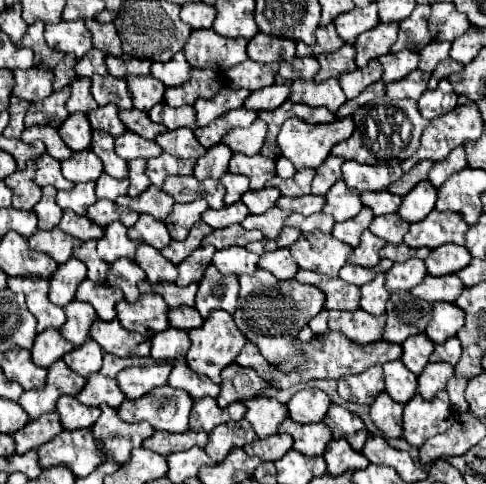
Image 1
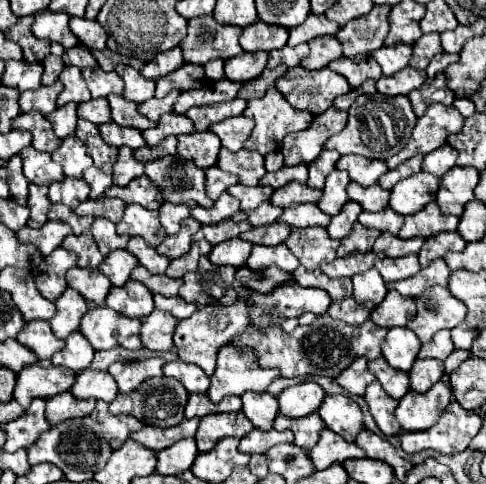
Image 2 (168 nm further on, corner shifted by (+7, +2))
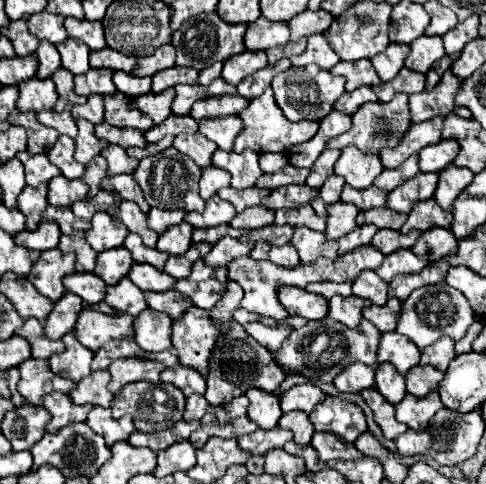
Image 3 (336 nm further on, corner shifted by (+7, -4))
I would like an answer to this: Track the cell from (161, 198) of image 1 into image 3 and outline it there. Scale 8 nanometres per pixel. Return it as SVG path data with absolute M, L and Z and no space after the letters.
M130 174L106 176L106 178L102 180L102 188L104 188L104 190L114 190L114 192L118 192L118 196L120 196L122 200L132 200L132 202L136 202L136 204L140 206L140 210L142 210L144 214L148 214L150 206L146 204L140 186L136 184L136 180L134 180Z

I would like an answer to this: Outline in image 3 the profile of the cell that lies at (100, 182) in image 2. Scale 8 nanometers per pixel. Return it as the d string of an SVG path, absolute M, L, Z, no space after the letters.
M96 156L96 160L92 160L92 164L86 164L86 172L82 176L82 180L90 186L88 196L96 196L100 190L100 180L106 176L106 160L102 156Z

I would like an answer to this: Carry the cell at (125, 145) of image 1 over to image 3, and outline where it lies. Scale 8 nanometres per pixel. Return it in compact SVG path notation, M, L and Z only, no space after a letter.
M102 122L94 128L94 134L98 138L104 138L108 140L110 144L118 144L122 148L130 148L130 146L144 146L146 140L144 140L144 134L142 132L136 132L132 128L112 128L110 124Z

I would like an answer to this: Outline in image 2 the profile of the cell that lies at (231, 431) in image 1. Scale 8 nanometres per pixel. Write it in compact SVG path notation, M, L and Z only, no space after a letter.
M228 412L228 414L210 414L200 420L196 432L196 446L200 452L208 452L226 436L244 438L252 430L252 422L244 418L242 412Z

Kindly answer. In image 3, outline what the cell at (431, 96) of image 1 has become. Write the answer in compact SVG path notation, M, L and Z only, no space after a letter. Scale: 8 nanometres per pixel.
M450 70L444 72L442 80L432 92L420 92L410 96L410 120L424 122L434 116L448 116L454 110L454 96L460 90L462 80Z

